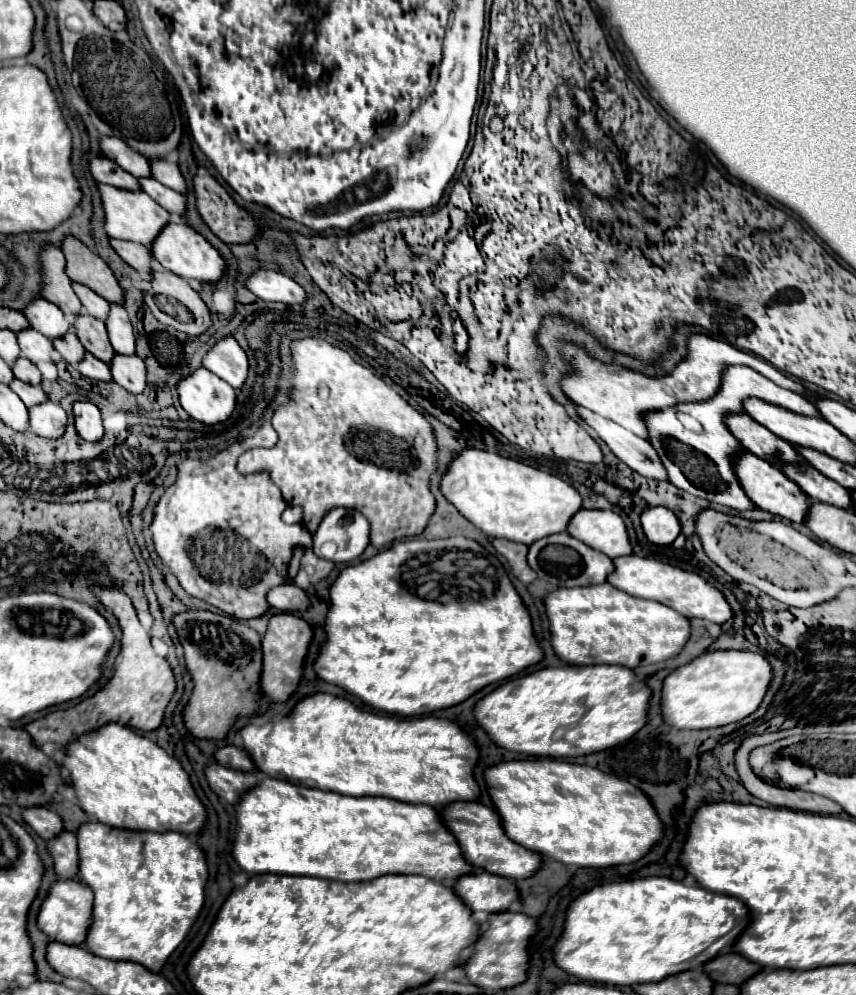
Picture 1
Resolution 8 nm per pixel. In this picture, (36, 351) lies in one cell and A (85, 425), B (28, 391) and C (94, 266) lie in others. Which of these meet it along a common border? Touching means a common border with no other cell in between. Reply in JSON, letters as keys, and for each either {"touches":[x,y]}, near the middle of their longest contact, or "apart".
{"A":"apart","B":"apart","C":"apart"}

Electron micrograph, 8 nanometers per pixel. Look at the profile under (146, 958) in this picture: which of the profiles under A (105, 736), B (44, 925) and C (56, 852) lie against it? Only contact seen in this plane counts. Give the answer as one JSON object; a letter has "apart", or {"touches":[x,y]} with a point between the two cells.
{"A":{"touches":[141,830]},"B":{"touches":[91,907]},"C":{"touches":[77,856]}}

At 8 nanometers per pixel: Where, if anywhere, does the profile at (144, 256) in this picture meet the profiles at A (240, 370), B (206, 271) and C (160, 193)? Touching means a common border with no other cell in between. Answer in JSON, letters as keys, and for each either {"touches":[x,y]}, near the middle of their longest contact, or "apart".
{"A":"apart","B":{"touches":[151,255]},"C":"apart"}

